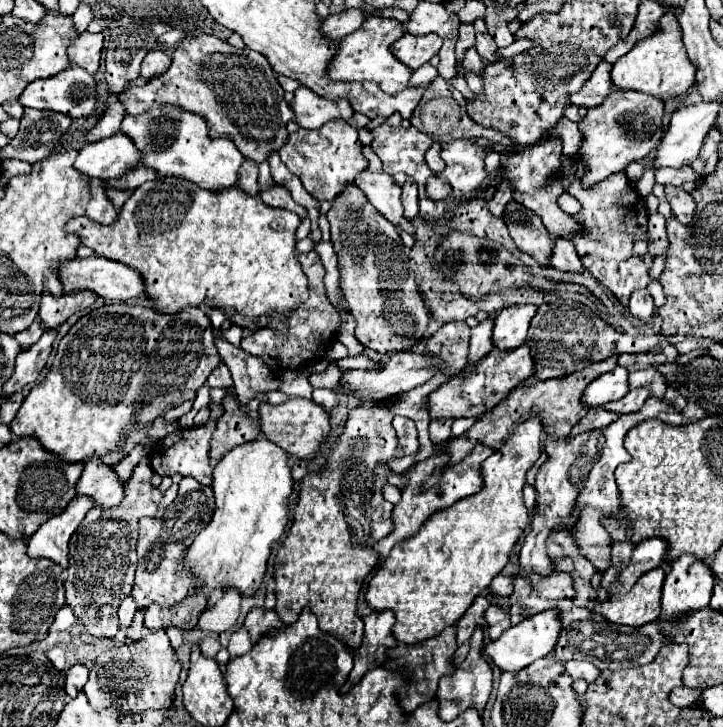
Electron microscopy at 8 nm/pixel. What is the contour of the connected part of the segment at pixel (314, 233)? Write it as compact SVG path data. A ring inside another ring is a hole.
M272 152L267 161L274 182L281 184L290 190L294 202L298 202L300 206L304 206L304 208L308 210L308 218L310 218L310 222L312 222L312 226L310 226L310 240L312 240L314 244L318 244L318 242L322 240L322 232L320 232L320 228L318 228L320 204L318 204L318 202L316 202L316 200L314 200L314 198L304 190L300 179L286 168L286 166L281 162L277 152Z

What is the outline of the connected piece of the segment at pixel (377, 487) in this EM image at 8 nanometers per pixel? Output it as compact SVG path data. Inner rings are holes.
M356 406L348 414L346 430L338 438L336 448L330 452L328 464L326 464L326 476L324 470L320 474L308 474L300 480L300 494L298 504L294 510L290 534L284 540L282 548L278 550L274 568L274 580L276 580L276 614L284 622L284 626L294 624L300 616L300 610L310 604L312 614L318 618L320 630L340 638L340 642L348 644L348 648L358 648L362 644L364 634L364 622L356 618L356 602L358 594L362 590L362 584L366 576L378 566L374 544L382 538L386 538L392 532L392 510L394 506L384 500L382 486L386 484L388 468L384 466L384 460L396 458L398 454L398 438L392 428L392 412L386 406L376 406L372 410ZM332 472L340 472L340 480L330 482Z

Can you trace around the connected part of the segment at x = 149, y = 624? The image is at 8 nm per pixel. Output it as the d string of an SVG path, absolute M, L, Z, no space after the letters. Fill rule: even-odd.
M196 592L172 608L162 608L158 604L152 604L144 614L144 626L150 632L168 630L168 628L190 630L196 626L200 614L206 608L206 602L208 598L202 592Z

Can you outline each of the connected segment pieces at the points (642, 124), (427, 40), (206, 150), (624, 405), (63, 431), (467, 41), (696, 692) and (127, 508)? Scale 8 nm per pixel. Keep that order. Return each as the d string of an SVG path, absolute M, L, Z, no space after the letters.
M612 90L600 106L590 108L588 114L578 122L578 128L582 132L582 144L572 156L572 166L584 168L582 186L590 188L596 182L608 178L610 174L624 172L630 162L646 158L662 140L662 112L662 100L634 90Z
M404 34L398 42L394 42L390 46L392 54L406 64L410 70L418 70L422 64L426 64L432 56L438 54L442 46L442 38L436 34L428 34L428 36L412 36L412 34Z
M162 106L146 110L144 114L124 116L120 132L132 138L134 146L142 154L140 164L152 168L158 178L184 178L204 190L214 192L236 186L238 170L244 162L244 156L240 156L240 150L236 150L236 144L232 144L232 140L210 138L206 122L196 114L190 114L188 110L180 110L176 106Z
M636 388L636 390L630 390L624 398L616 400L616 402L608 402L608 404L604 406L604 410L608 410L608 412L616 412L616 414L638 412L638 410L644 406L644 402L646 402L648 396L650 396L650 394L648 394L646 388Z
M114 302L82 316L60 340L48 376L30 390L16 418L10 422L10 430L18 438L36 438L44 450L58 454L64 462L100 458L106 466L114 468L136 444L152 450L154 442L146 436L150 424L166 410L194 400L198 388L220 364L222 358L216 350L212 324L200 308L162 316L152 308Z
M462 24L462 26L460 26L460 38L458 38L458 42L456 42L455 46L455 56L456 60L458 60L458 68L462 66L462 60L464 60L466 50L472 48L474 42L476 42L476 40L474 40L474 26L472 26L472 24Z
M676 687L670 693L670 701L677 707L683 708L698 702L703 690L700 688Z
M144 458L126 484L124 502L94 522L82 522L70 540L70 566L66 570L66 582L72 582L76 598L84 602L84 606L70 608L80 618L90 636L112 638L118 632L118 614L112 610L112 606L118 606L132 590L136 570L134 544L138 538L138 520L142 516L154 516L162 500L162 492L150 484L150 478L152 468L148 458Z

